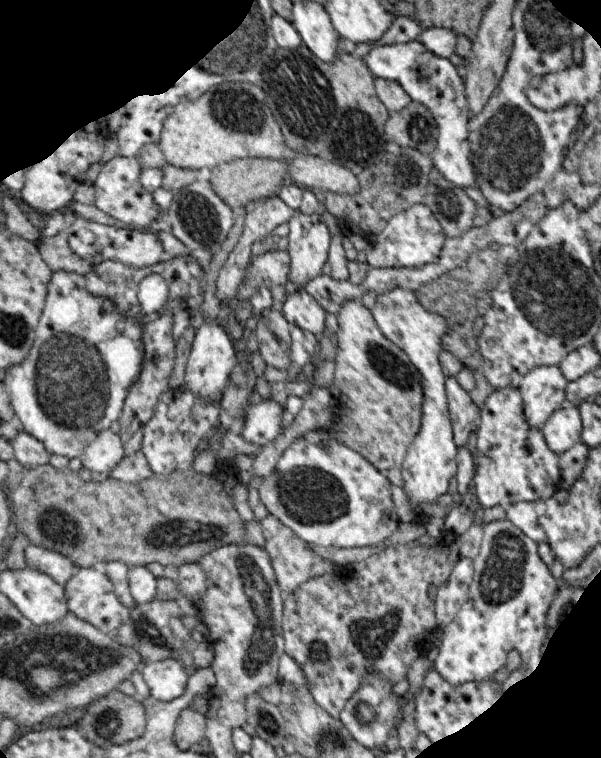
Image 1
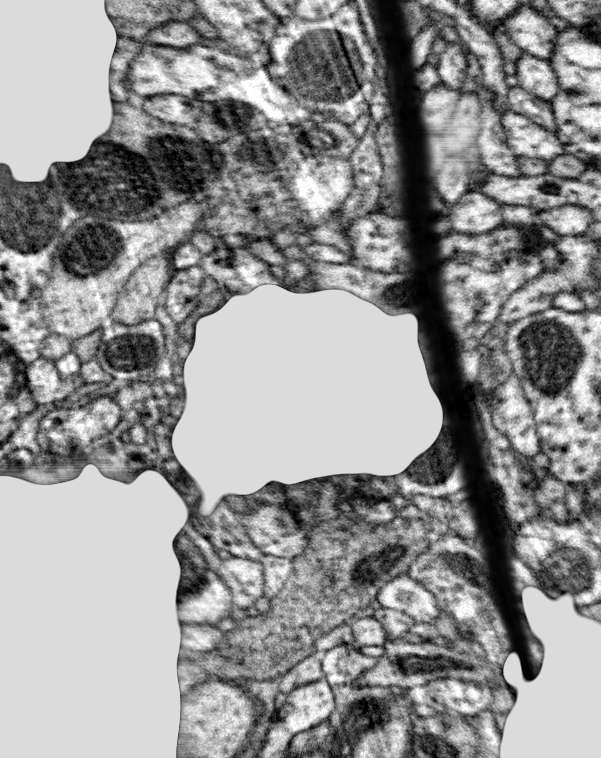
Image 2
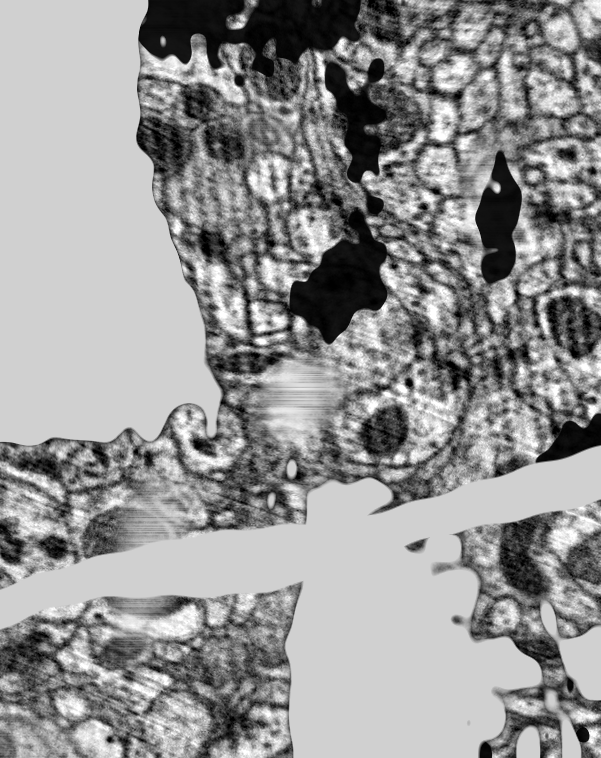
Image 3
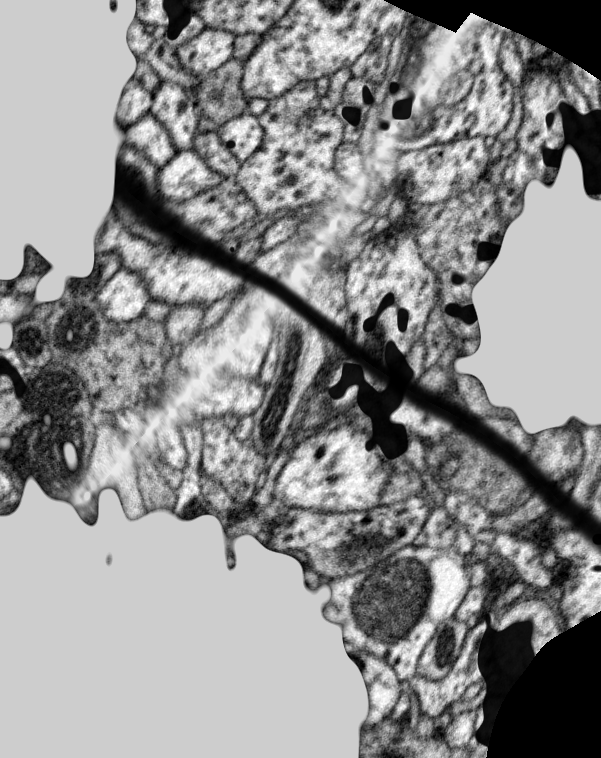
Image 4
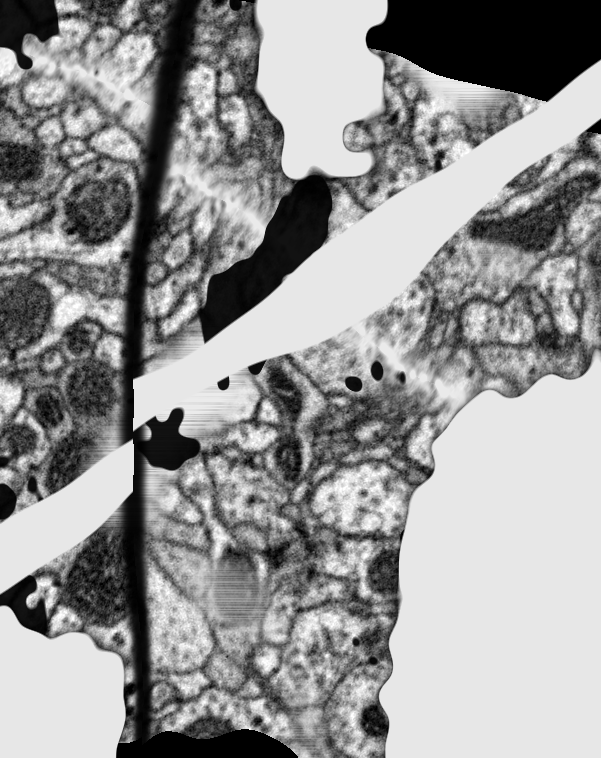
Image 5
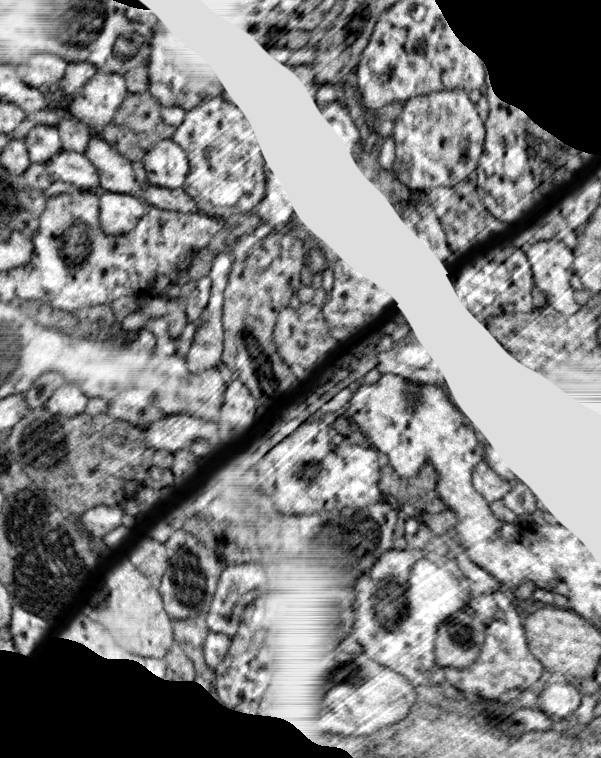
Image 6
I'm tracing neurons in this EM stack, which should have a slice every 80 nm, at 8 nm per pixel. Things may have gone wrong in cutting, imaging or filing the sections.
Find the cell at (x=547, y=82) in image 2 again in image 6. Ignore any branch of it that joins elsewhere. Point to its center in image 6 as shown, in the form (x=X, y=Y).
(x=47, y=67)

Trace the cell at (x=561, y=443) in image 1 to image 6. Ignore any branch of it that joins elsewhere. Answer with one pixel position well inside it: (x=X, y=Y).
(x=166, y=164)

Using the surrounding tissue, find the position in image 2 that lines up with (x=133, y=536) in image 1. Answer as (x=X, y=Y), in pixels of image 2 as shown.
(x=334, y=605)

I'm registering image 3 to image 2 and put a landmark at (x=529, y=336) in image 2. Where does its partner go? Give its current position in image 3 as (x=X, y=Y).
(x=550, y=307)

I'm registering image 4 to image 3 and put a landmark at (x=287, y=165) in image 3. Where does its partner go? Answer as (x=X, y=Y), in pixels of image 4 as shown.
(x=134, y=264)

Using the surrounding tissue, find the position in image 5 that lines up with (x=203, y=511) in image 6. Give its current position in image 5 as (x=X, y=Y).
(x=253, y=528)

